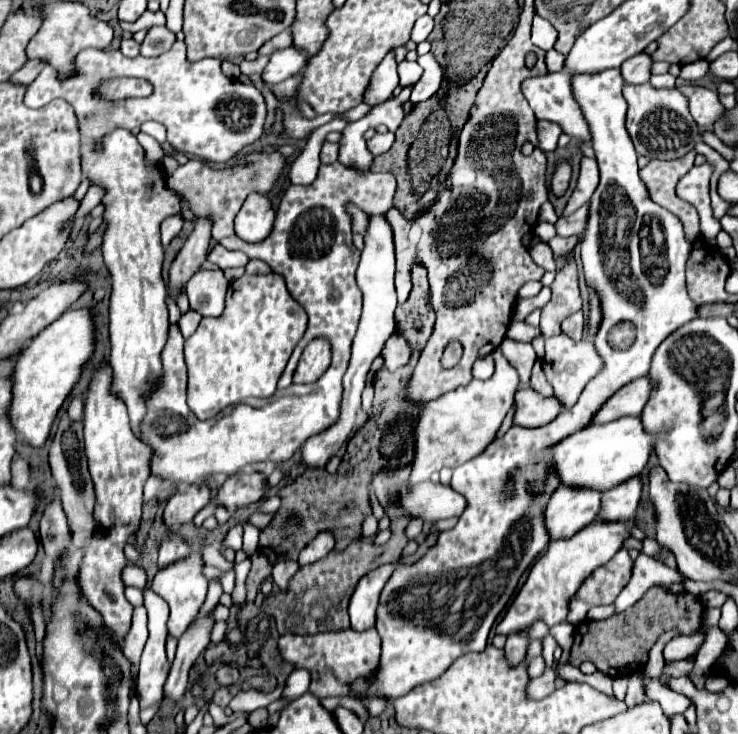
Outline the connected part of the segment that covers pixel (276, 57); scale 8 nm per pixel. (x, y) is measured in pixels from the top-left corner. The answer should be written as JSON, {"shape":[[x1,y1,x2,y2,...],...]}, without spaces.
{"shape":[[282,48,274,50,270,56,270,62,266,64,262,72,262,80,268,84,280,84,282,80,296,76,306,64,306,54,300,48]]}

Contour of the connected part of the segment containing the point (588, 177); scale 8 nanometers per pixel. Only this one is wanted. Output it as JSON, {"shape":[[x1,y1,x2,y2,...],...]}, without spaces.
{"shape":[[584,158,582,166,580,166,580,178,578,178,576,192,572,194,564,214,572,214,576,208,586,204,590,200,592,192,596,190,596,186,598,186,598,166,596,166,596,160]]}

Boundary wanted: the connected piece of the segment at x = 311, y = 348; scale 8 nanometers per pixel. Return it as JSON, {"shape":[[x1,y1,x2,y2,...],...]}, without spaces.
{"shape":[[322,338,312,340,298,362,294,372,294,384,312,384,328,370,328,342]]}

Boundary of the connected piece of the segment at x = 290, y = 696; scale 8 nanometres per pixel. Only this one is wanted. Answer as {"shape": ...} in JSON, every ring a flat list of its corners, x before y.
{"shape":[[294,670,286,680,282,698,288,700,288,702,296,700,298,696,308,692,308,684,310,684,310,672,308,670]]}

